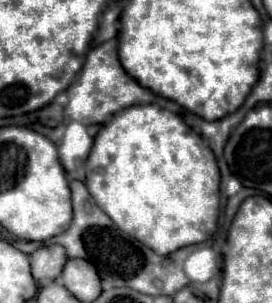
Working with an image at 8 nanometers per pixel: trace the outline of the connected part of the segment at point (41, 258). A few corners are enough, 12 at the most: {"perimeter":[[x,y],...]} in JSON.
{"perimeter":[[63,246],[31,254],[35,280],[57,280],[67,262]]}

